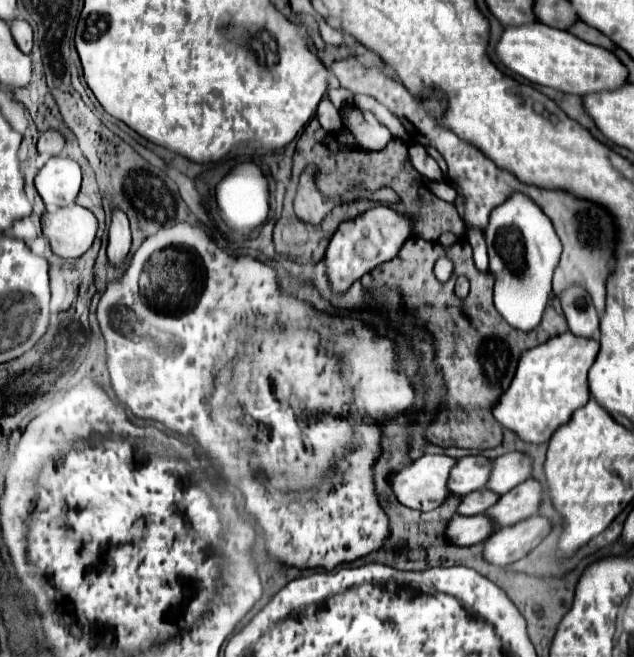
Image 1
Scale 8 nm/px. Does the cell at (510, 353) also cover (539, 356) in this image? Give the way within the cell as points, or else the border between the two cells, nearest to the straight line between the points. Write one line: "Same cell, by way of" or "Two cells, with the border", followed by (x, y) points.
Two cells, with the border (504, 429), (494, 417), (493, 410), (503, 392), (510, 388), (522, 353), (545, 343), (554, 335), (559, 335), (569, 330)

